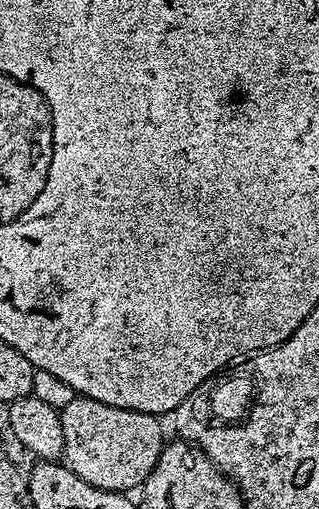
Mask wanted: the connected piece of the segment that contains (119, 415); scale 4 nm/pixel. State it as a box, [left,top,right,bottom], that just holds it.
[60,395,162,493]

